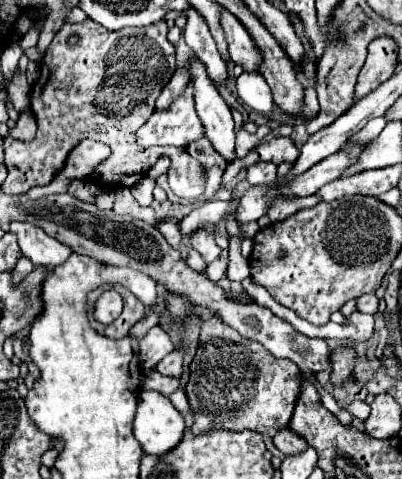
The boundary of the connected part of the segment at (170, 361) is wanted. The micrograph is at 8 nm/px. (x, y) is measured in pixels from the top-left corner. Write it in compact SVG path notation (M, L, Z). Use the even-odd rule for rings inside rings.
M172 350L164 360L158 362L156 370L162 376L174 376L174 378L178 378L182 374L182 350Z

